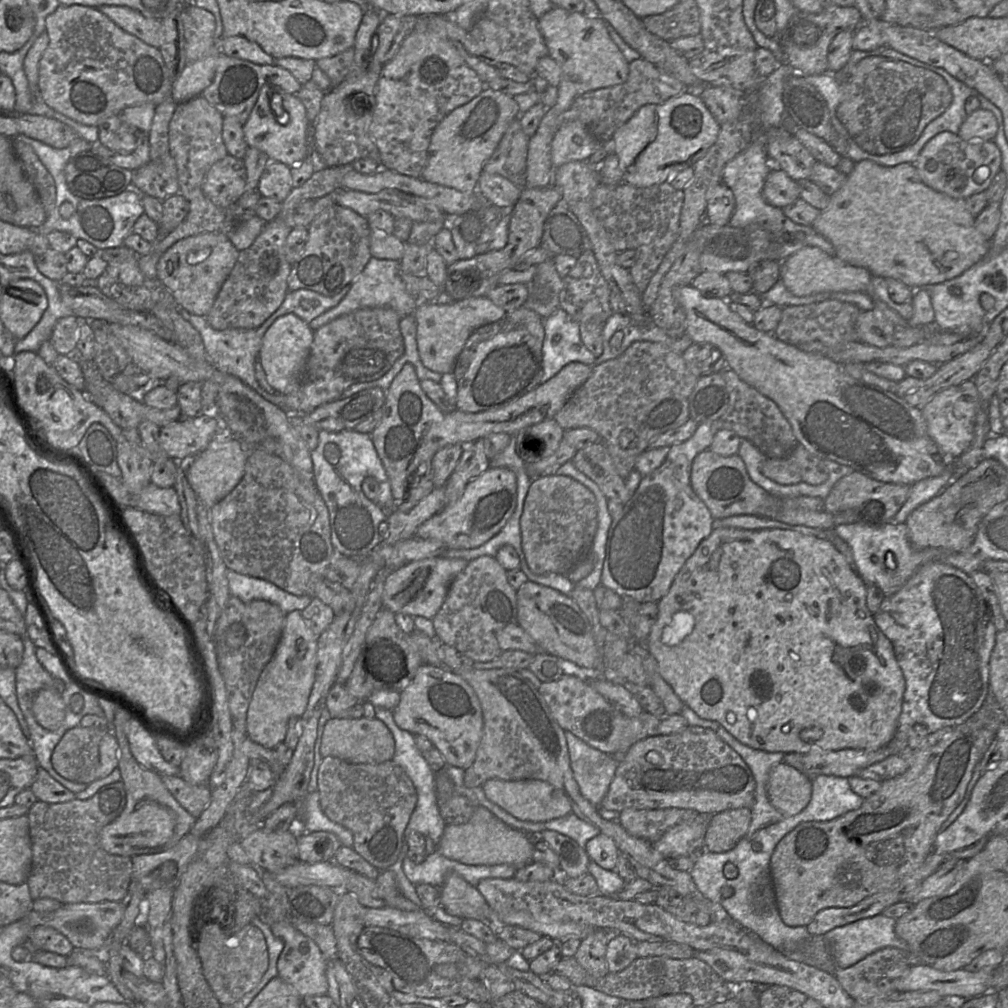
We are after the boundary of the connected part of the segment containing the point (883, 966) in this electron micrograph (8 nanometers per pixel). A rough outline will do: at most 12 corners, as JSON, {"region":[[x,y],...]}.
{"region":[[880,949],[835,976],[856,1002],[893,990],[910,966],[905,953]]}

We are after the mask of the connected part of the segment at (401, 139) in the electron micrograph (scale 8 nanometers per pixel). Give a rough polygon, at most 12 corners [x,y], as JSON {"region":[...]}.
{"region":[[418,16],[381,69],[381,169],[421,178],[430,138],[486,86]]}

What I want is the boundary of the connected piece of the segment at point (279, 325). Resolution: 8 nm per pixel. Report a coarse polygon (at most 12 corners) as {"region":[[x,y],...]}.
{"region":[[297,315],[277,318],[258,360],[279,394],[298,390],[313,330]]}

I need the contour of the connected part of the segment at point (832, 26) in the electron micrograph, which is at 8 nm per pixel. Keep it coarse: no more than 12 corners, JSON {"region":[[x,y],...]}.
{"region":[[855,6],[797,10],[776,34],[804,76],[828,70],[828,48],[862,24]]}

